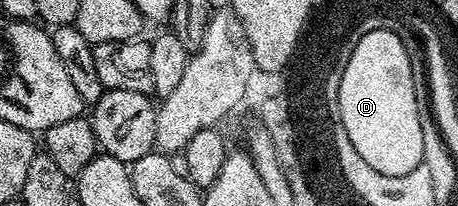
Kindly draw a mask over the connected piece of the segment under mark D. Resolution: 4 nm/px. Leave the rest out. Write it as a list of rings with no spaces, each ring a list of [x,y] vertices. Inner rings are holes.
[[[382,28],[369,32],[358,42],[342,74],[338,106],[342,126],[346,126],[350,142],[354,142],[354,150],[378,174],[410,174],[422,163],[424,143],[414,94],[412,57],[401,33]]]

